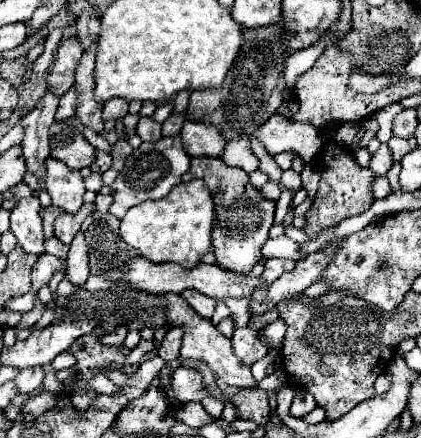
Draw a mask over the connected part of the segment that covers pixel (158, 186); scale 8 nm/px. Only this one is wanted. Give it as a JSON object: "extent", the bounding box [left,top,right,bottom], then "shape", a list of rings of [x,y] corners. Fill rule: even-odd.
{"extent":[109,135,191,219],"shape":[[[181,135],[161,137],[155,143],[141,143],[141,147],[137,147],[133,151],[133,155],[127,159],[123,171],[119,173],[119,177],[111,185],[113,203],[111,203],[109,213],[121,219],[127,213],[127,209],[137,205],[137,203],[143,203],[147,199],[165,197],[181,181],[181,175],[185,171],[189,171],[189,161],[191,161],[191,157],[183,149]]]}

